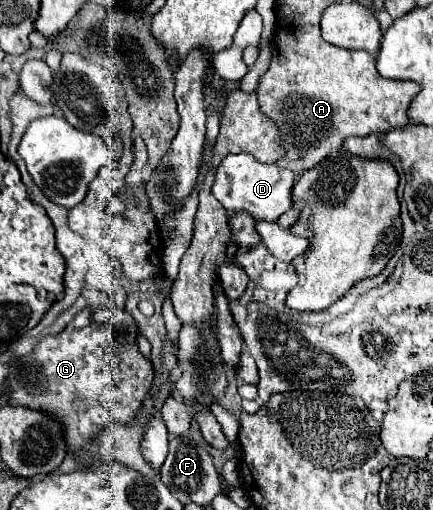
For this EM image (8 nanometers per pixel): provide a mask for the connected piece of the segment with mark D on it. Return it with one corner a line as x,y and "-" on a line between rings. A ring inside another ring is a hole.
241,152
231,154
217,166
213,196
231,212
249,212
255,220
277,222
283,212
293,206
291,190
295,184
295,172
289,168
279,168
277,164
263,164
253,154

